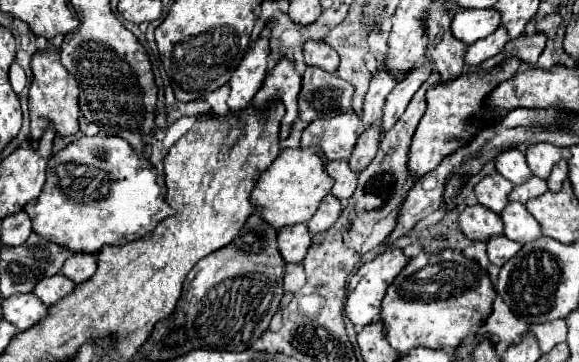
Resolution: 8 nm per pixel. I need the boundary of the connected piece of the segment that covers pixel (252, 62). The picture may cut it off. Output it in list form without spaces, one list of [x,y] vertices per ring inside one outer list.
[[[261,31],[257,43],[251,47],[251,51],[243,57],[241,65],[237,67],[235,75],[231,75],[231,95],[227,99],[229,111],[237,113],[245,109],[253,95],[259,91],[261,83],[265,81],[265,71],[267,71],[267,31]]]

